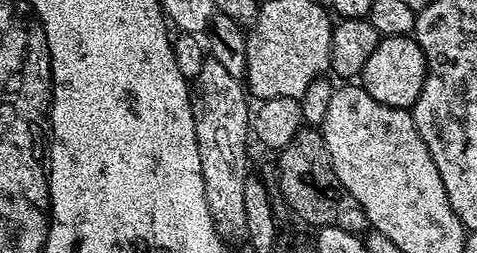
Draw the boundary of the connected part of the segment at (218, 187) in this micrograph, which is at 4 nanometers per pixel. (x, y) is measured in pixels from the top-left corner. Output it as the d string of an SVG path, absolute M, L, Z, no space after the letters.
M210 58L201 66L201 74L190 81L191 109L193 110L193 126L197 130L197 146L201 154L201 174L205 182L205 198L209 202L209 214L215 219L215 226L224 237L246 237L245 226L245 182L249 175L247 169L247 136L249 140L249 108L247 112L248 93L244 85L221 62Z

